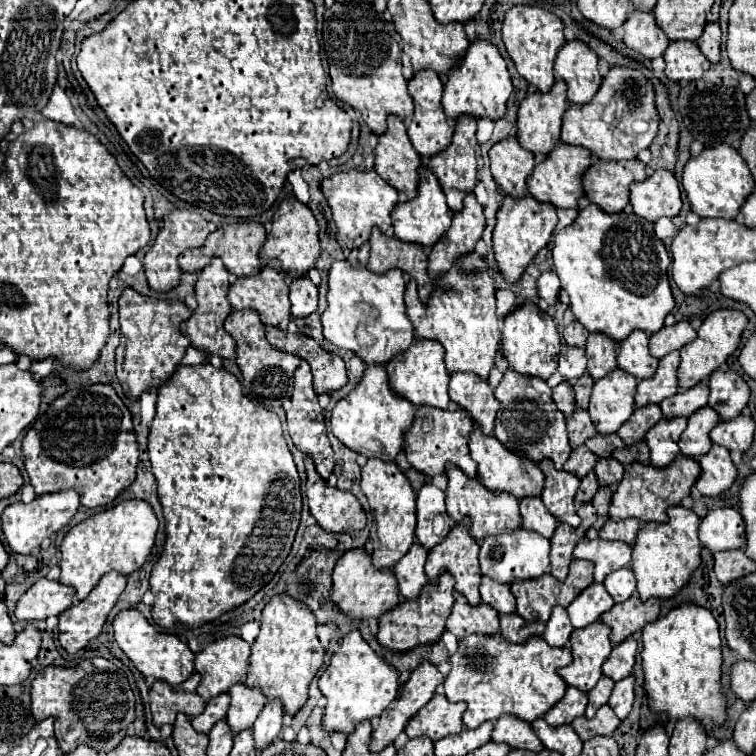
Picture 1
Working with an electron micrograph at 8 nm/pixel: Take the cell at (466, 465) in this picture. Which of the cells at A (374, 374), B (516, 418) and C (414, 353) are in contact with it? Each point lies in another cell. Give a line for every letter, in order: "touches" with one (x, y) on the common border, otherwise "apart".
A: touches (408, 428)
B: apart
C: touches (435, 406)

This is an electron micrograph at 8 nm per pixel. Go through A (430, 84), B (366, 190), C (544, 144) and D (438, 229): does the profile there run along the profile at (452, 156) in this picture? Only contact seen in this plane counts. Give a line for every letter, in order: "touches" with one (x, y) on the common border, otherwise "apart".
A: touches (449, 143)
B: apart
C: apart
D: touches (441, 188)

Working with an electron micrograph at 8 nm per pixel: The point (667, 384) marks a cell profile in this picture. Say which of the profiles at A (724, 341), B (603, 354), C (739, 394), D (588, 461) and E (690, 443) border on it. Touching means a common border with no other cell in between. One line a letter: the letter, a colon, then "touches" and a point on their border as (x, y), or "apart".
A: touches (677, 369)
B: apart
C: apart
D: apart
E: apart

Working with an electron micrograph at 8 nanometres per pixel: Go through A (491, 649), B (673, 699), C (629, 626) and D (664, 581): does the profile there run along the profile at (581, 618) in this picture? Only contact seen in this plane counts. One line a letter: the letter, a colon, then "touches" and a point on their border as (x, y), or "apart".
A: apart
B: apart
C: touches (606, 610)
D: apart

